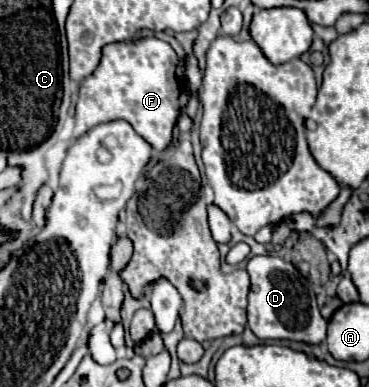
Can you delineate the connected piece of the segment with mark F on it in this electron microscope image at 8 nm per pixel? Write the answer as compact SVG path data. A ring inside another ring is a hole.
M148 36L106 44L106 48L102 48L98 68L80 84L74 114L74 138L86 134L98 124L126 120L154 150L162 152L172 142L174 124L186 108L188 98L184 64L168 42Z

